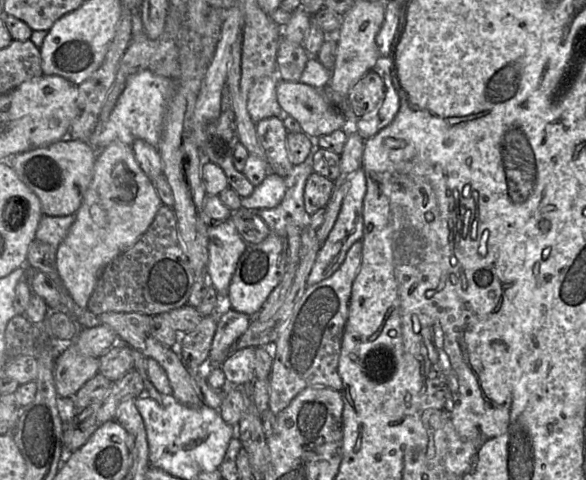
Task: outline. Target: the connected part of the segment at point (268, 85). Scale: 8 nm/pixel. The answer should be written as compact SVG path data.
M280 71L261 77L255 81L248 93L247 110L254 123L262 119L279 117L282 107L277 100L276 86L280 80Z

